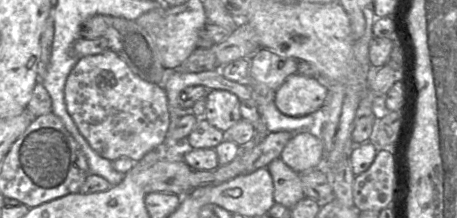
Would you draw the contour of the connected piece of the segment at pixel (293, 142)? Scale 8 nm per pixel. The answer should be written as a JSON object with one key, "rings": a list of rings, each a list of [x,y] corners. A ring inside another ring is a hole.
{"rings":[[[307,132],[292,134],[281,152],[281,160],[297,173],[320,167],[323,155],[322,140]]]}

